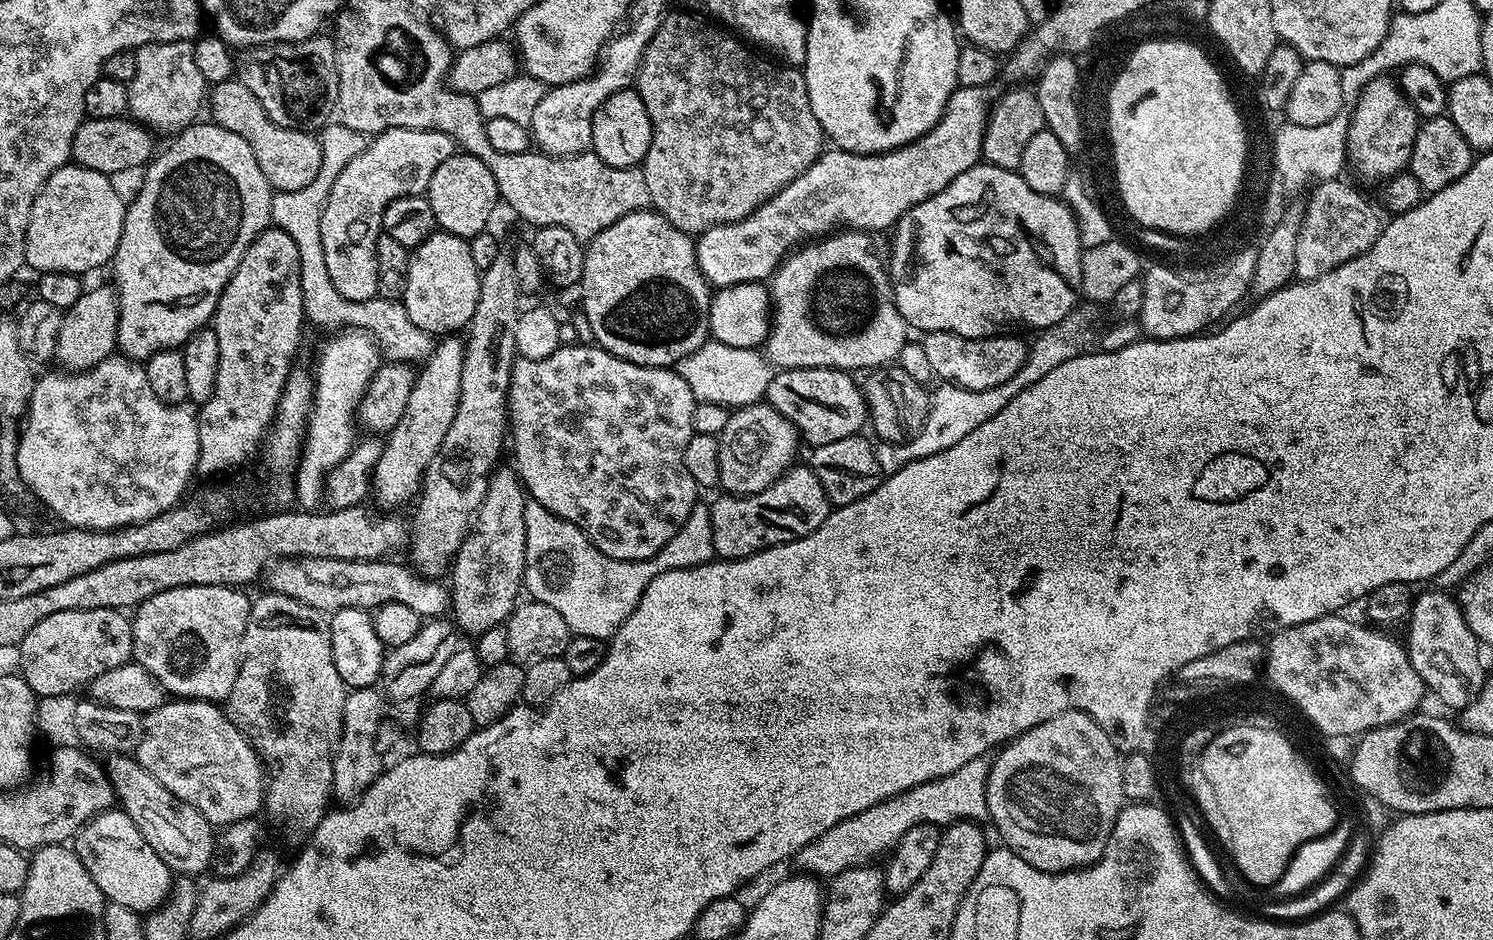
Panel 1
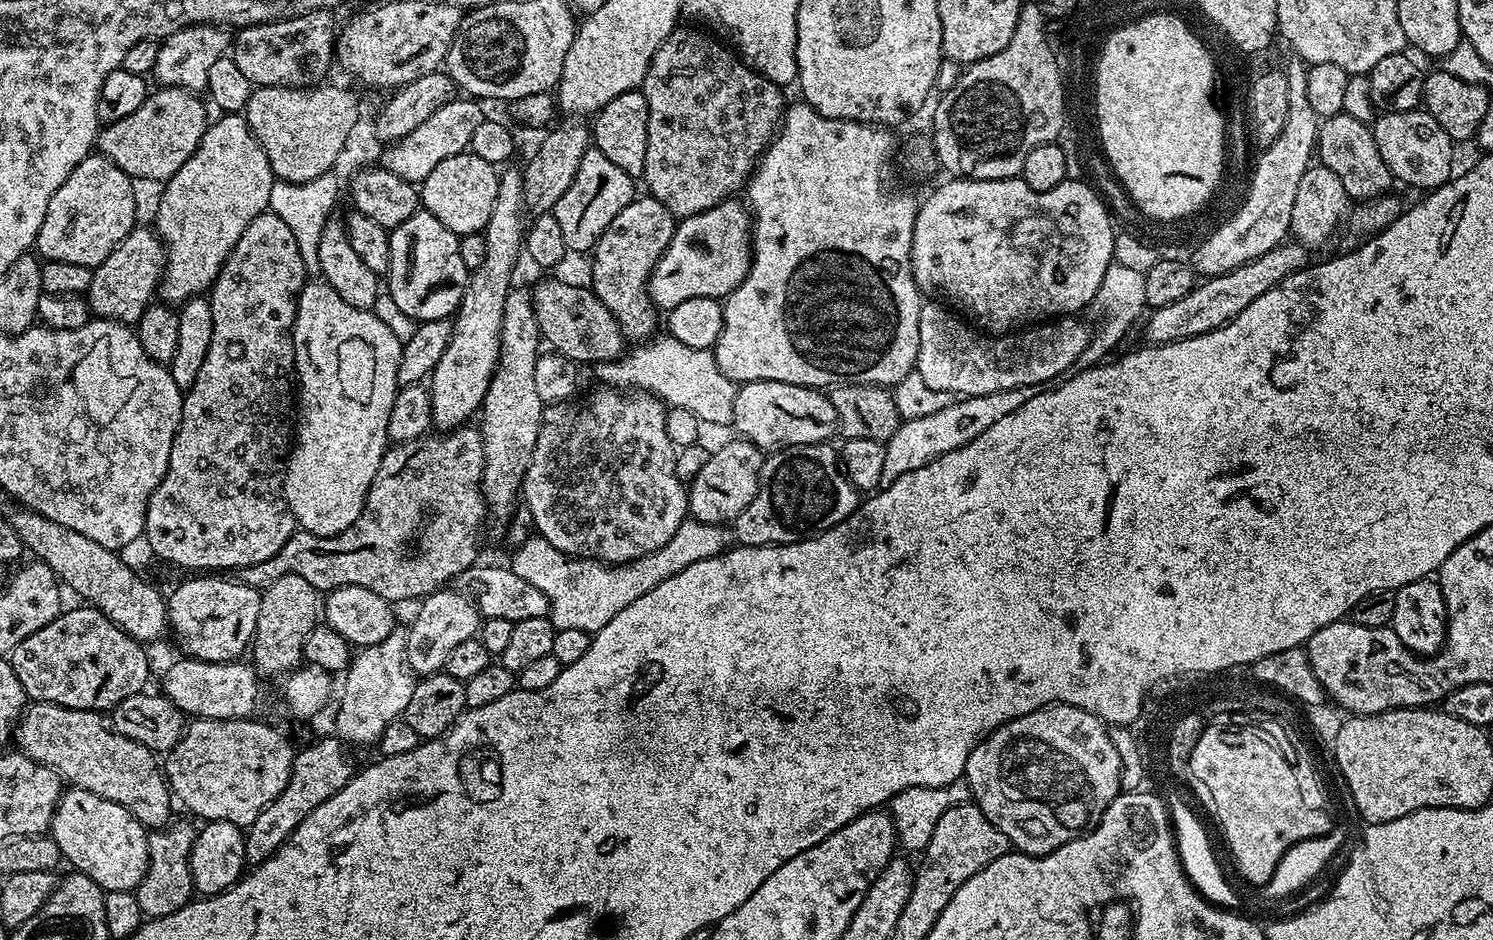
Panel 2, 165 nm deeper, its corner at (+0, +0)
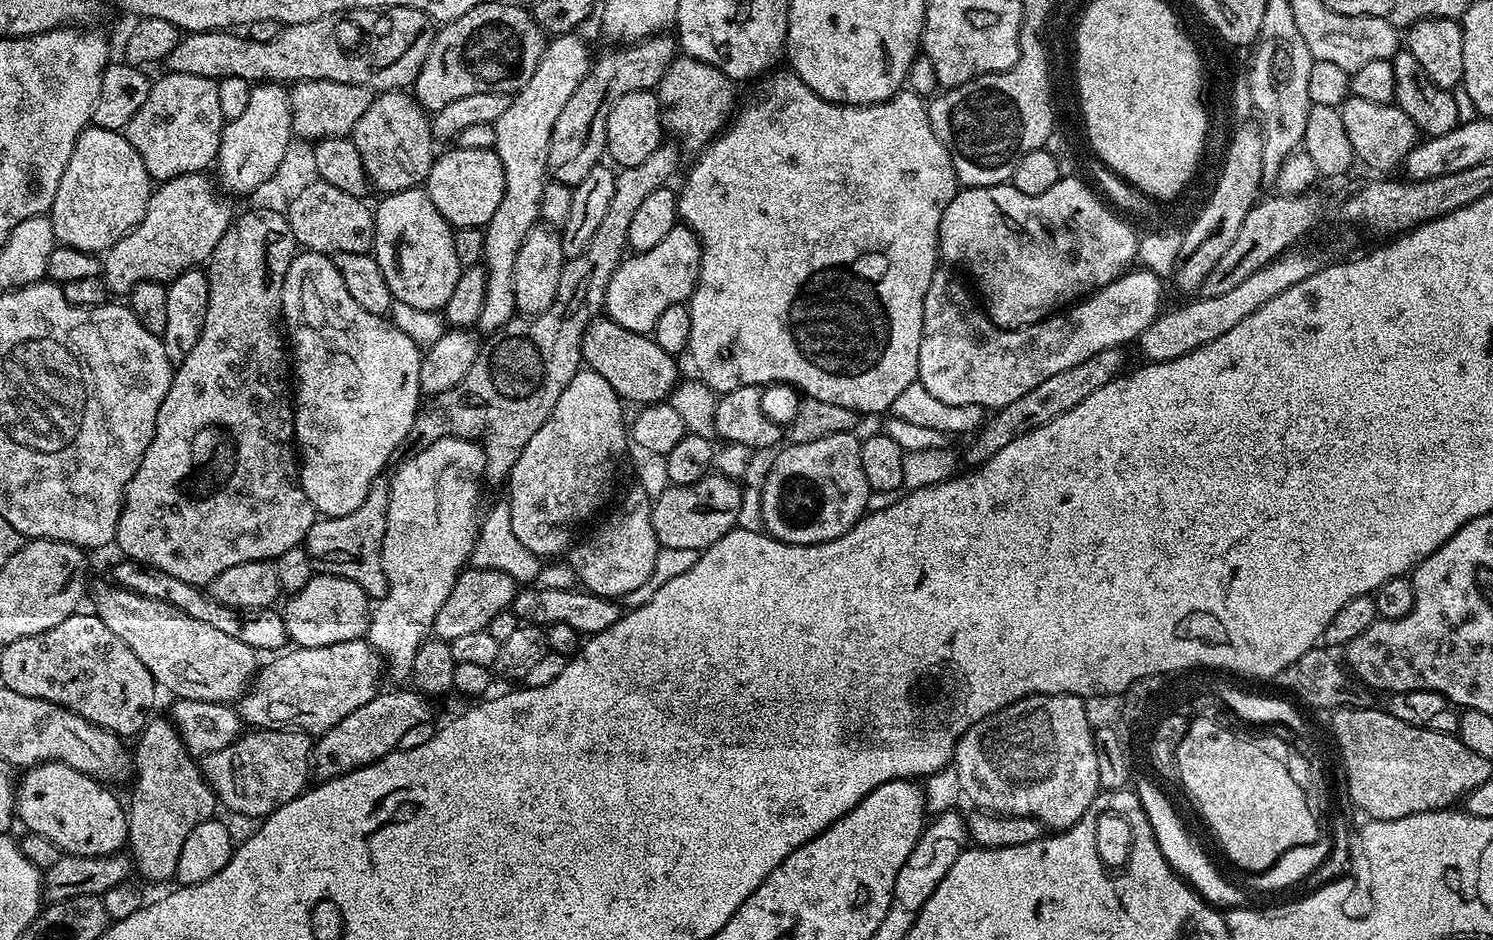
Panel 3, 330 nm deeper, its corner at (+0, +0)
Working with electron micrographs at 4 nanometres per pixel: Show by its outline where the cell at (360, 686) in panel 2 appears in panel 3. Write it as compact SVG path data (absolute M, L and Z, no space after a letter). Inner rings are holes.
M444 436L438 442L426 446L422 451L409 455L409 457L409 460L396 473L391 473L390 476L388 513L386 514L386 538L382 538L382 570L386 574L388 593L382 600L375 601L374 607L371 609L366 637L368 643L372 645L373 650L380 655L383 663L386 665L387 675L389 672L394 679L404 681L407 681L411 677L412 667L414 666L414 654L418 650L418 646L422 646L425 640L429 639L434 618L438 614L438 610L442 610L442 602L446 602L446 598L450 598L450 590L454 590L454 582L459 578L460 573L464 571L474 550L474 542L476 541L476 535L480 533L482 521L480 480L482 484L482 481L485 479L484 467L486 466L483 443L462 436Z

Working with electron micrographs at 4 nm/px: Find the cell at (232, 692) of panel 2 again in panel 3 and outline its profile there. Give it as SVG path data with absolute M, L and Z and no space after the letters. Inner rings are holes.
M367 639L334 642L334 646L293 647L291 651L277 655L273 664L263 665L254 683L240 697L238 711L245 725L256 730L319 734L338 726L358 706L366 706L381 687L382 658Z

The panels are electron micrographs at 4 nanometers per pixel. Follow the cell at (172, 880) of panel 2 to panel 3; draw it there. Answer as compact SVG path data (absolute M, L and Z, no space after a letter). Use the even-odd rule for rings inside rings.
M149 719L148 724L135 741L134 748L134 779L132 784L132 801L127 801L126 815L128 818L128 844L131 859L137 873L141 872L148 880L169 880L176 875L178 853L182 850L182 842L190 835L190 830L202 822L213 819L218 812L218 801L212 788L204 780L199 763L188 753L171 719Z

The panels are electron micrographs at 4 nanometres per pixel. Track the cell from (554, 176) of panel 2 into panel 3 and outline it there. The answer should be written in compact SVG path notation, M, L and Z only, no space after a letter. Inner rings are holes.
M672 34L648 36L645 40L625 43L623 46L612 46L609 52L591 61L588 72L578 82L578 90L570 94L554 130L550 134L548 151L548 175L555 183L575 186L590 174L601 163L600 155L606 152L606 118L614 102L622 94L652 90L659 85L666 70L678 55L678 40Z

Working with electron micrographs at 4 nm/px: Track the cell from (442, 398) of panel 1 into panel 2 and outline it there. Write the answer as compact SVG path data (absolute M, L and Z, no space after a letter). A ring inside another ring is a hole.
M505 167L500 172L498 198L494 202L494 214L490 214L488 227L483 231L486 238L486 262L482 262L482 266L478 266L478 270L474 270L469 275L468 285L464 287L464 297L460 299L460 306L456 309L452 320L450 346L446 346L446 354L442 354L442 358L438 358L430 377L432 422L440 430L451 430L467 425L471 421L468 419L471 416L473 419L479 413L486 398L486 390L496 372L496 363L500 361L502 310L506 310L506 294L514 286L512 271L516 268L516 259L522 256L522 245L526 235L526 213L524 195L522 194L524 178L519 167L512 167Z

